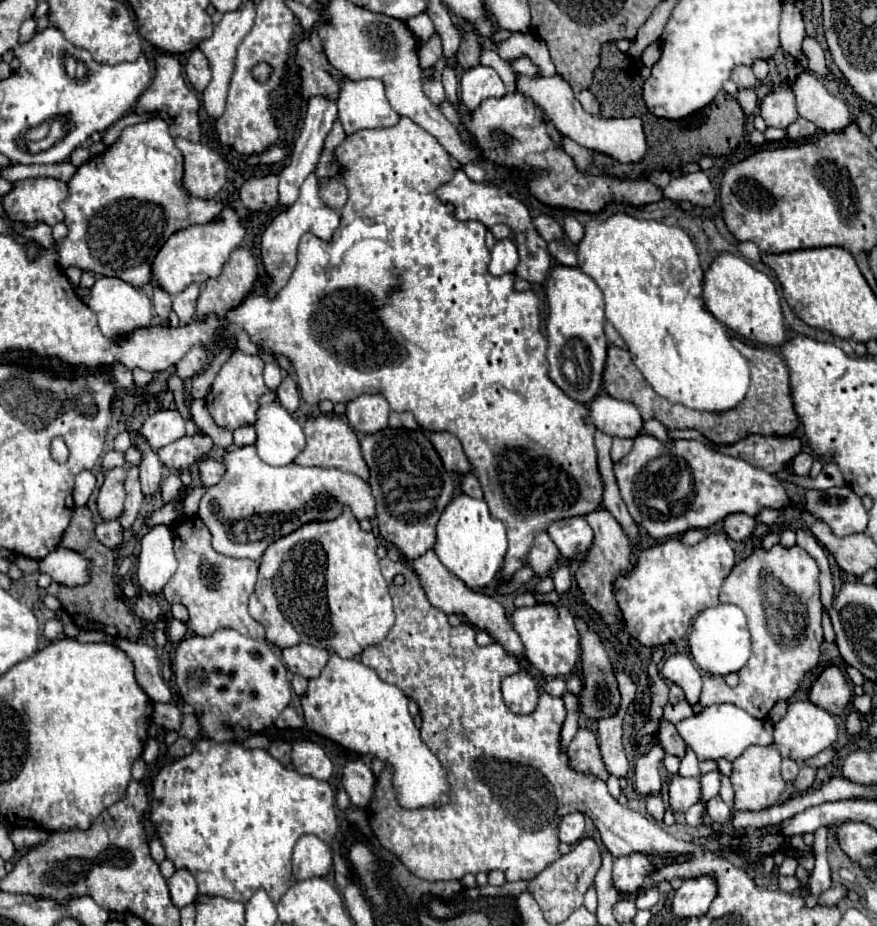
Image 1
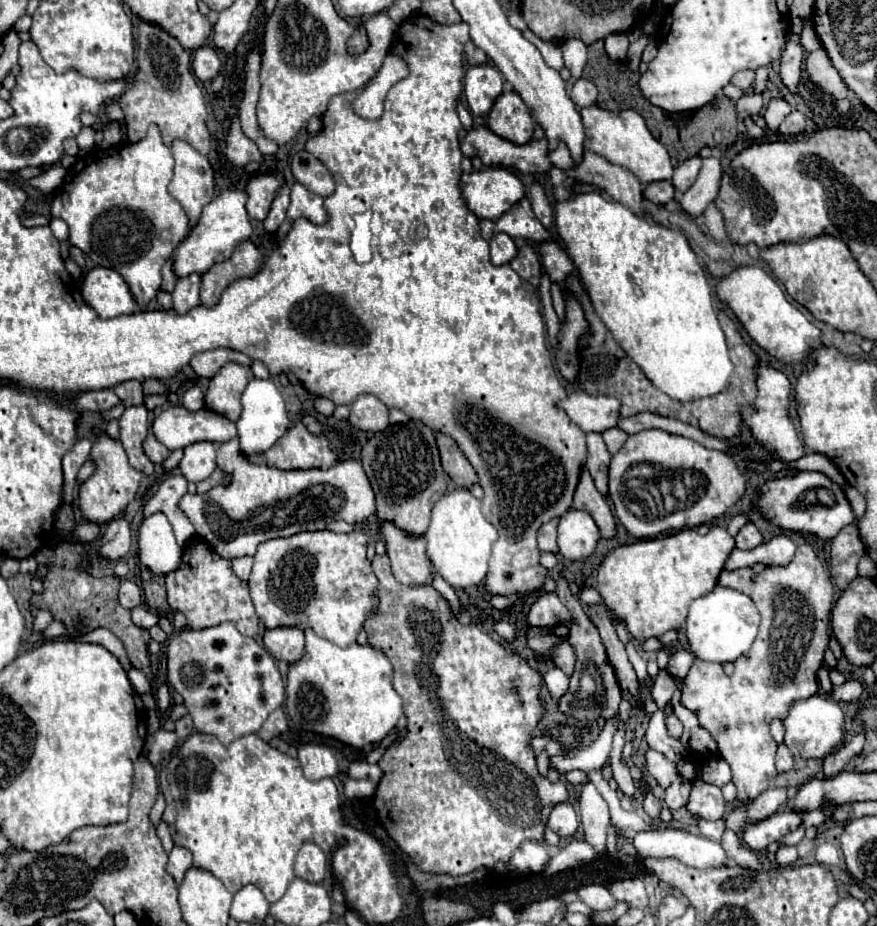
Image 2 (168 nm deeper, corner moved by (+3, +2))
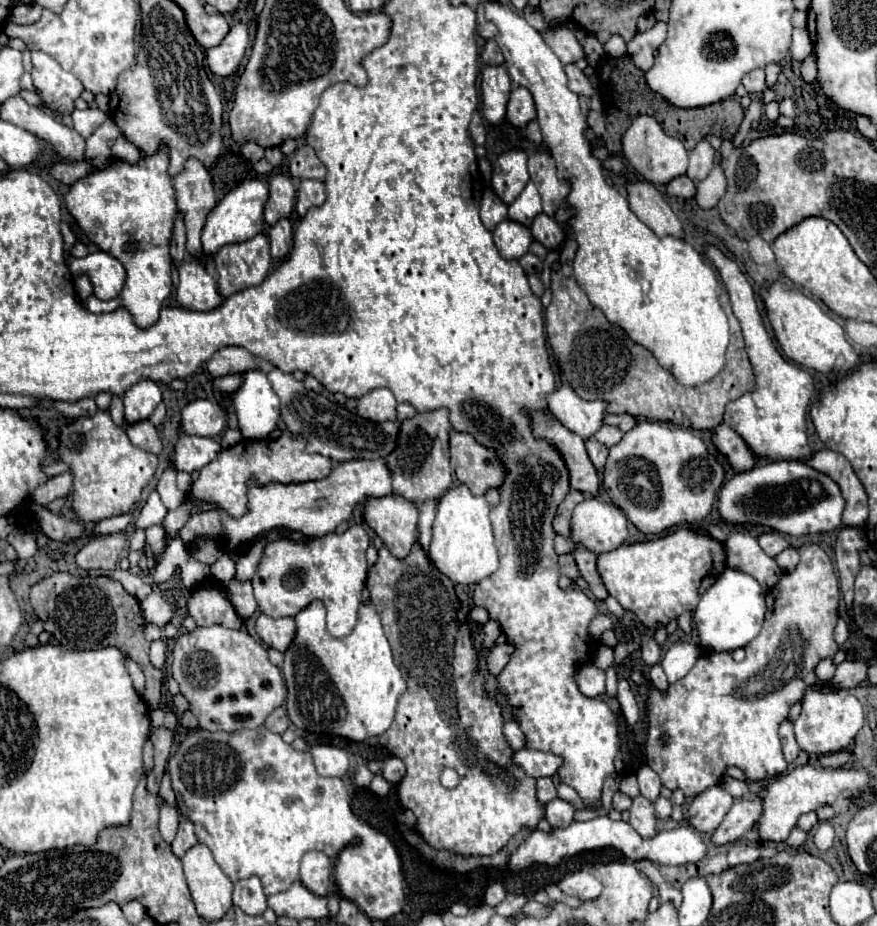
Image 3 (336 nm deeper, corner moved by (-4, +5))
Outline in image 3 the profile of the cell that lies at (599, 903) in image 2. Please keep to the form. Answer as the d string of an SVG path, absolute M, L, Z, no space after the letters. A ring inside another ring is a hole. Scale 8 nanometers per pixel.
M578 871L578 873L570 873L566 875L558 887L566 893L566 895L576 895L580 897L582 901L592 901L594 897L600 897L602 893L602 883L590 875L590 873L584 873L584 871Z

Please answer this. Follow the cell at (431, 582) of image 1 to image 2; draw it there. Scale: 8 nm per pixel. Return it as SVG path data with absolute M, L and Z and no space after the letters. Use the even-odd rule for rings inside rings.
M393 522L381 524L393 576L401 584L431 584L431 560L423 536L411 536Z

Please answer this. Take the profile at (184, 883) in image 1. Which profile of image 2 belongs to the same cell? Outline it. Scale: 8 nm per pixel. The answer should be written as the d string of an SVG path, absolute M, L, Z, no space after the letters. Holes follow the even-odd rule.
M173 846L173 850L169 852L169 862L167 862L167 872L175 878L177 884L181 884L183 874L187 872L187 868L191 868L193 864L193 856L187 848L181 846Z

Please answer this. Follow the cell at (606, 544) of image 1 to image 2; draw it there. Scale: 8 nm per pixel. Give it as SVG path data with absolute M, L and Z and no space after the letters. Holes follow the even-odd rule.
M587 466L581 468L579 484L577 484L577 490L573 494L573 506L571 508L589 512L593 516L593 520L599 524L601 536L611 538L615 534L615 516L611 512L611 506L609 506L607 498L603 494L599 494L599 490L595 488Z

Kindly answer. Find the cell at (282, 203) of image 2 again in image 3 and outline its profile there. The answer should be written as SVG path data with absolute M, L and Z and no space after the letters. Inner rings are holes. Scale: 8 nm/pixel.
M286 217L278 219L276 225L270 227L270 247L272 247L272 257L274 259L284 259L290 251L292 243L292 225Z

